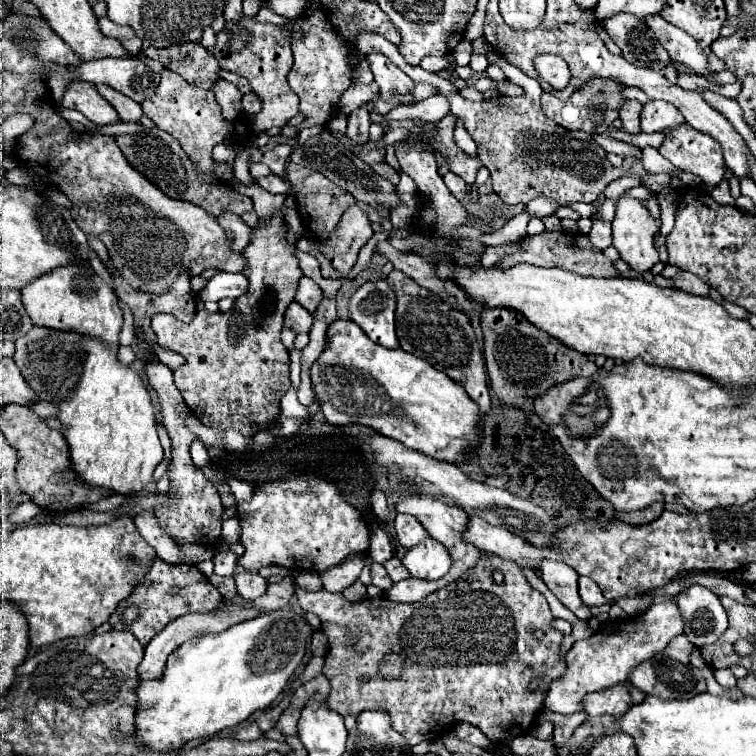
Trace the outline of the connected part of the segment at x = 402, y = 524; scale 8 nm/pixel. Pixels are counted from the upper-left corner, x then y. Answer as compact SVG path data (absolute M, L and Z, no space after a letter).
M397 513L397 517L395 517L395 533L397 533L399 543L405 549L415 547L429 537L427 531L417 523L417 519L413 519L411 515L401 515L401 513Z

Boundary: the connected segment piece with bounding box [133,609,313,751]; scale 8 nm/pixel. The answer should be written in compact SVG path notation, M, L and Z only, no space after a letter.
M291 609L271 611L237 623L223 633L205 635L183 643L175 653L169 655L167 667L159 679L141 681L137 685L137 707L135 707L135 743L153 751L175 751L187 741L199 737L211 737L227 727L235 727L249 719L255 711L269 707L285 689L287 681L295 673L297 665L305 655L307 637L313 627Z

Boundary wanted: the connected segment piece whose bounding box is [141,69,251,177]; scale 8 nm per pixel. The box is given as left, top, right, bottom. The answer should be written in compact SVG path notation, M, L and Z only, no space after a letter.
M163 69L161 73L161 83L155 91L153 97L147 97L141 107L143 113L155 121L155 125L167 133L171 133L175 139L179 139L181 147L187 151L187 155L197 163L199 171L203 171L205 175L215 177L213 173L213 159L211 159L211 149L217 143L223 143L225 139L229 139L231 135L235 139L241 139L239 135L251 135L251 125L247 119L247 127L245 123L241 123L241 119L235 119L233 123L227 123L221 115L221 107L215 101L213 91L205 91L205 89L197 89L193 85L189 85L185 79L181 79L181 75Z

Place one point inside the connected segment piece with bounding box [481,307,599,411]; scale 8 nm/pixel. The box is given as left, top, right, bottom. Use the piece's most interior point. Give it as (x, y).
(522, 362)

